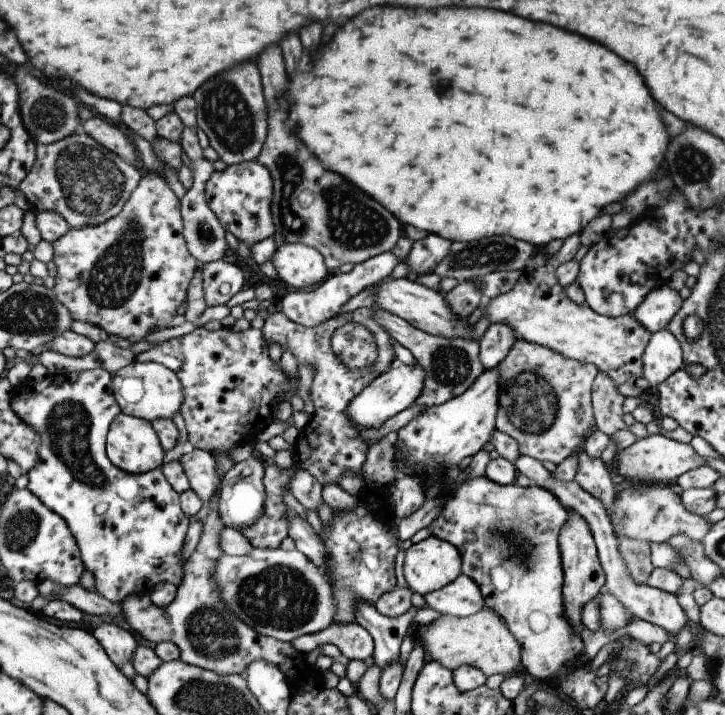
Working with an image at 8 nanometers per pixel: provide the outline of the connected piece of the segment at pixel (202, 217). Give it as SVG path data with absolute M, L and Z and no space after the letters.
M184 127L182 129L181 138L179 143L184 148L184 152L189 156L192 161L193 173L193 184L186 190L184 198L182 198L181 206L181 217L183 218L183 235L190 251L190 254L195 258L199 265L204 263L211 263L214 261L221 261L226 254L226 250L229 246L224 238L225 230L222 228L220 221L217 216L210 210L205 197L205 184L210 175L215 171L212 167L212 163L204 159L202 156L203 148L198 143L198 132L197 127Z

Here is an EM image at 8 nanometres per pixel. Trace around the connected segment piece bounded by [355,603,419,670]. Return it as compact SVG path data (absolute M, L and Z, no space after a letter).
M372 603L355 604L355 621L363 626L373 638L373 657L376 666L385 669L398 661L402 638L413 631L414 615L419 609L412 605L404 614L389 617L378 612Z

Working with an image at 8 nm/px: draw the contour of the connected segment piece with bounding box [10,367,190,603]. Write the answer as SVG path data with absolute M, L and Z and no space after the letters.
M102 367L91 371L80 372L63 372L58 375L46 375L41 381L34 380L28 376L21 383L12 388L12 396L10 399L10 406L16 413L16 416L28 426L31 426L39 434L39 449L38 462L35 467L32 467L26 474L28 476L27 489L35 494L42 502L52 509L56 514L59 514L67 522L68 528L74 536L74 540L78 545L80 556L85 566L85 570L91 572L95 578L95 587L105 599L113 603L121 603L127 596L148 594L158 583L172 583L178 586L183 577L183 564L186 559L181 558L180 550L184 544L188 524L190 524L189 516L182 512L179 492L176 492L168 479L164 476L163 470L157 468L150 472L133 475L121 471L120 468L115 467L112 461L108 458L106 452L107 432L109 431L112 420L121 413L120 405L117 403L113 393L112 377L107 370Z

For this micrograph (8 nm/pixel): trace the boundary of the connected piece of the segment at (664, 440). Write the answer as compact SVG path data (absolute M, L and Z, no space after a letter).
M660 433L638 438L632 446L621 449L617 454L618 472L633 484L673 484L685 472L706 465L704 459L690 444L679 443Z

